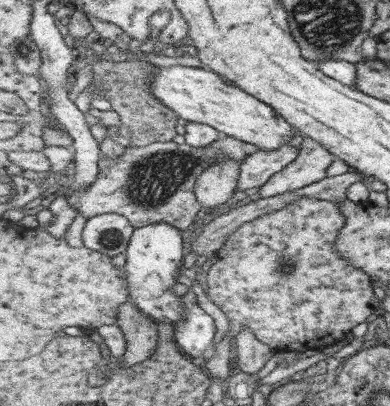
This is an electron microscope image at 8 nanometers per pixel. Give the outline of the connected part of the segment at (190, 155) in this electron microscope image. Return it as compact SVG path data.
M226 135L207 147L191 147L173 141L130 146L117 159L100 160L100 173L90 187L79 187L75 184L75 175L69 173L65 199L68 206L87 220L97 215L119 214L125 215L137 230L155 223L169 223L188 236L195 217L204 212L195 192L198 178L223 155L243 162L249 156L247 147L253 147L253 143L247 145L241 139Z

